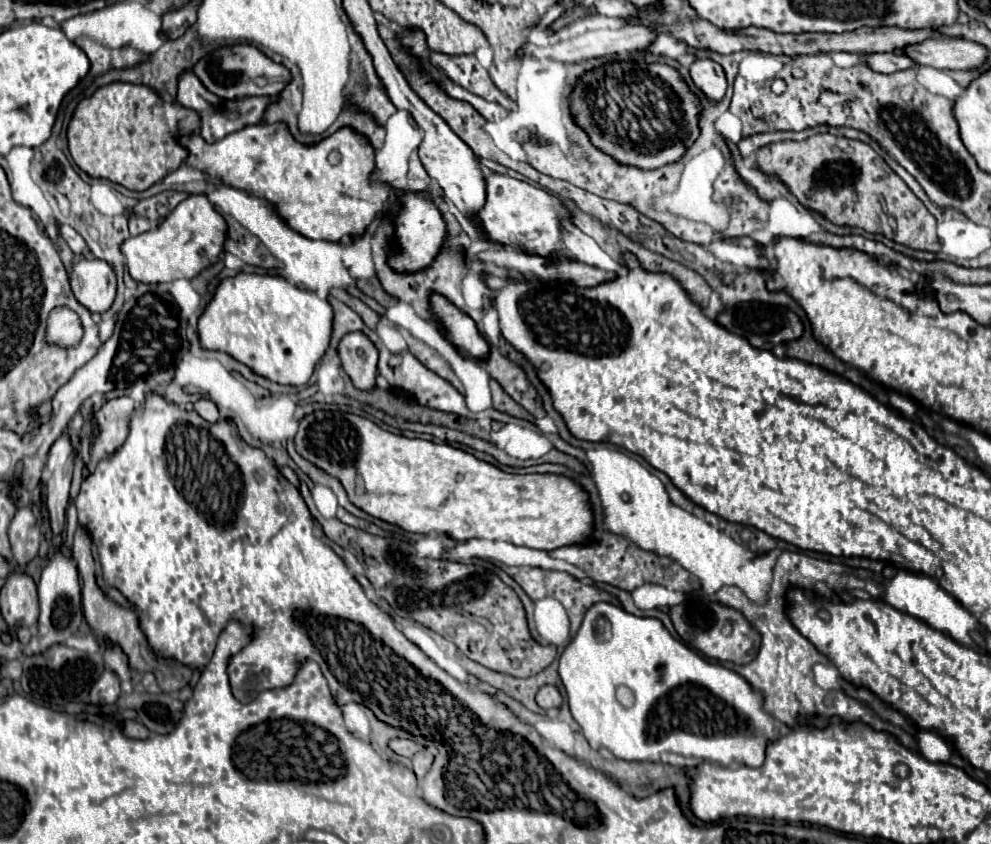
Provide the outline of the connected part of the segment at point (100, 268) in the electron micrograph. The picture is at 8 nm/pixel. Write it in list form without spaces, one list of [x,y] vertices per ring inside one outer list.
[[[82,258],[70,272],[72,292],[76,300],[90,312],[106,312],[116,296],[114,268],[98,258]]]

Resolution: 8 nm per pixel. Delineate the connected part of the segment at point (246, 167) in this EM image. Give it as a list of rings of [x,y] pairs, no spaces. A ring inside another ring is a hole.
[[[256,124],[208,144],[200,134],[180,138],[188,150],[188,164],[210,178],[222,178],[226,184],[270,200],[278,206],[288,226],[312,240],[342,242],[344,236],[362,236],[376,216],[388,212],[388,186],[370,178],[374,168],[374,150],[370,142],[350,128],[324,138],[314,146],[298,144],[286,124]],[[338,152],[338,164],[328,162],[328,154]]]

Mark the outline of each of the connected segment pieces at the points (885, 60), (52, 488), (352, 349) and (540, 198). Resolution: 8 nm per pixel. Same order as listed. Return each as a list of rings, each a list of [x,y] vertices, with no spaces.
[[[874,54],[874,56],[862,56],[864,62],[876,70],[876,72],[898,72],[914,68],[916,62],[902,54]]]
[[[64,432],[50,448],[48,464],[46,464],[46,468],[50,470],[50,480],[46,482],[46,508],[50,516],[50,528],[54,534],[62,534],[66,524],[64,508],[68,506],[74,458],[76,452],[70,444],[70,434]]]
[[[350,332],[342,338],[338,354],[342,360],[342,368],[350,376],[352,384],[358,390],[374,390],[378,374],[376,346],[362,332]]]
[[[504,174],[486,176],[486,186],[488,186],[488,198],[484,208],[480,210],[480,218],[488,238],[498,240],[500,244],[516,240],[522,244],[526,252],[554,258],[556,250],[562,248],[560,224],[568,216],[568,210],[562,206],[562,202],[556,196],[542,190],[540,186],[532,186],[524,180],[516,180]]]

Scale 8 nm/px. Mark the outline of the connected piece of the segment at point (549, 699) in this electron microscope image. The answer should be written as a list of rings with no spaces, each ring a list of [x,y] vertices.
[[[542,686],[542,688],[538,690],[536,702],[538,702],[538,706],[542,706],[544,710],[548,710],[548,708],[558,708],[558,706],[562,704],[562,696],[560,696],[560,692],[558,692],[556,686]]]

